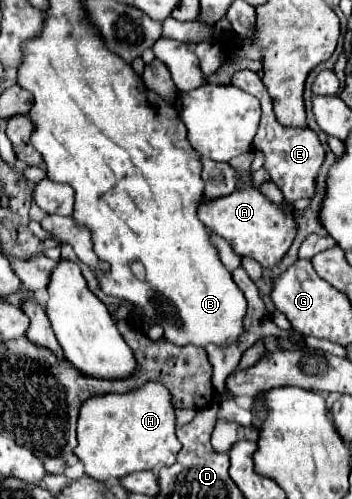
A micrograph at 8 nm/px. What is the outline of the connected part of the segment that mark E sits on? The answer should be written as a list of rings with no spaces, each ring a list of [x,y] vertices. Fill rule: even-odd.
[[[243,69],[243,71],[237,71],[233,75],[233,85],[255,95],[259,101],[261,101],[261,109],[263,109],[263,115],[261,115],[261,123],[259,123],[259,131],[253,139],[253,149],[255,151],[261,151],[263,157],[265,157],[265,165],[263,169],[269,173],[271,181],[283,191],[285,195],[285,201],[297,201],[297,199],[311,199],[315,195],[315,179],[317,179],[317,173],[323,165],[323,159],[325,159],[325,149],[317,137],[315,131],[311,131],[309,127],[283,127],[277,119],[275,119],[275,113],[273,113],[273,103],[271,103],[271,97],[265,89],[265,85],[261,83],[261,77],[249,69]]]

